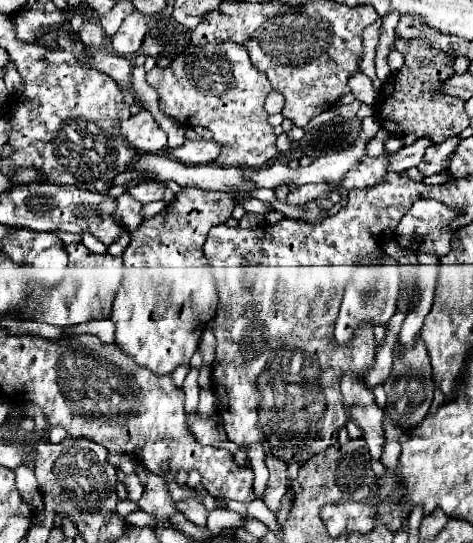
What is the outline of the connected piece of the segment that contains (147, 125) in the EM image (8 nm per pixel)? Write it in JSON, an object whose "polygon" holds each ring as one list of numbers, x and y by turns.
{"polygon":[[148,110,124,120,120,132,132,144,132,148,138,150,138,154,152,154,166,148,166,134]]}

